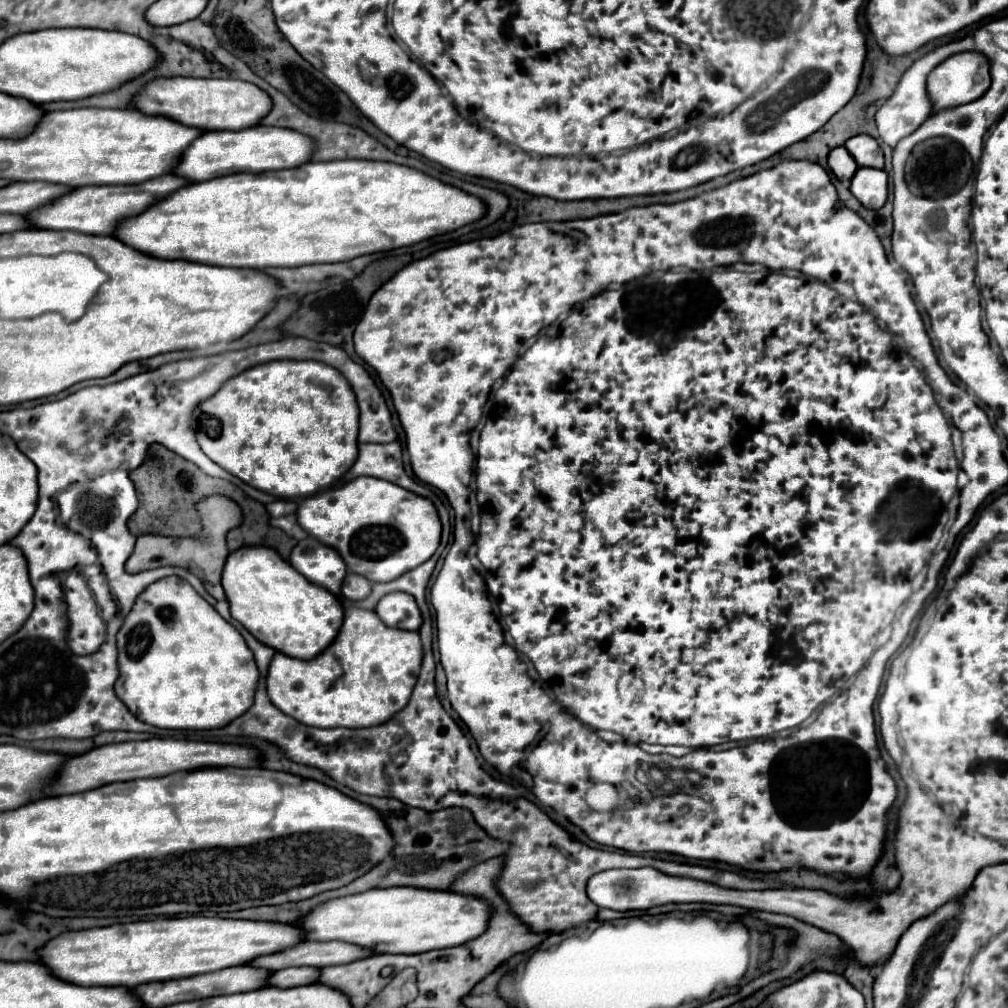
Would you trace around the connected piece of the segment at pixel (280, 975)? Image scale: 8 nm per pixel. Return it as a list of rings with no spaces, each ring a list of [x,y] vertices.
[[[288,967],[274,971],[268,977],[268,987],[300,987],[300,985],[312,985],[316,983],[320,971],[316,967]]]

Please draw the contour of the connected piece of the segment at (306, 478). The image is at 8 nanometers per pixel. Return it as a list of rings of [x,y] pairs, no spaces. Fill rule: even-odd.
[[[270,361],[224,383],[216,395],[196,409],[192,429],[202,451],[250,487],[276,497],[310,497],[332,487],[354,465],[359,407],[350,383],[334,367],[320,361]]]

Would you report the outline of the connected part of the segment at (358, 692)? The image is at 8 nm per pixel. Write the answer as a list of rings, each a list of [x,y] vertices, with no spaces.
[[[350,607],[338,637],[316,659],[300,661],[276,653],[266,677],[266,689],[280,711],[308,727],[376,727],[406,707],[420,665],[422,643],[416,631],[390,629],[374,611]]]

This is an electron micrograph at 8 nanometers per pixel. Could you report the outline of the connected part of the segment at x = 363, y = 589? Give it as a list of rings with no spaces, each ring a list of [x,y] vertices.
[[[348,573],[346,575],[346,583],[342,585],[342,595],[350,601],[362,601],[370,595],[372,591],[372,583],[368,579],[364,579],[362,575],[354,575]]]

